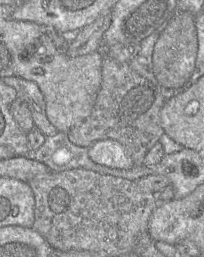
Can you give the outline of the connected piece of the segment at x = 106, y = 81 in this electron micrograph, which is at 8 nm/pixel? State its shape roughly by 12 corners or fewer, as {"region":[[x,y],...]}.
{"region":[[104,54],[91,114],[75,145],[121,143],[135,166],[164,132],[166,99]]}

